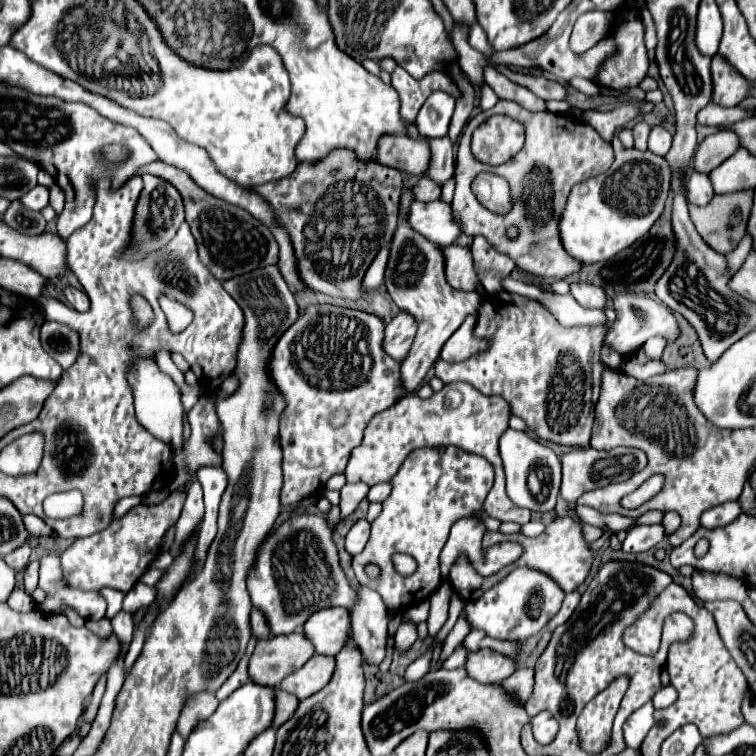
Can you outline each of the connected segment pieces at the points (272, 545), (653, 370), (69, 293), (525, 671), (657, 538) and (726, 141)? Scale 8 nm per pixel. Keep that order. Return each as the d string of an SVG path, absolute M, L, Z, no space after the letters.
M320 515L290 517L264 539L248 571L248 593L252 605L262 609L268 617L274 635L298 631L304 621L320 609L352 607L356 601L356 593L338 563L332 531Z
M628 361L628 363L624 365L624 371L626 371L628 375L632 375L632 377L644 381L644 379L648 379L648 377L652 377L652 375L664 373L666 367L664 367L662 361L656 361L656 363L644 363L644 365L634 363L634 361Z
M64 287L64 297L68 301L70 307L76 307L76 311L88 311L90 309L90 299L86 297L84 291L76 289L76 287Z
M520 667L520 669L516 669L514 675L510 675L508 679L504 679L502 685L508 691L516 691L516 697L524 703L530 697L532 687L534 687L534 669Z
M642 525L628 531L626 543L622 543L622 549L628 553L640 553L654 549L664 539L662 525Z
M730 131L708 135L694 153L694 171L710 173L738 149L738 137Z

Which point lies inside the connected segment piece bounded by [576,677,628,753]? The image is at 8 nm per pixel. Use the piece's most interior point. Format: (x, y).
(595, 723)

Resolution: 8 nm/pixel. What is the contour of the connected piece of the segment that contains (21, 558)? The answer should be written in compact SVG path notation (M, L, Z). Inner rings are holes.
M30 543L20 545L16 551L8 553L4 557L4 561L14 569L14 571L22 571L28 565L28 557L30 557Z

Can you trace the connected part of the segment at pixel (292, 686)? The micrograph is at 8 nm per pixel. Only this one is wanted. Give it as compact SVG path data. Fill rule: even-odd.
M312 655L300 669L296 669L280 683L280 689L296 695L296 699L302 701L312 693L320 691L320 687L324 687L324 683L328 683L328 679L332 677L332 671L334 671L332 657Z

